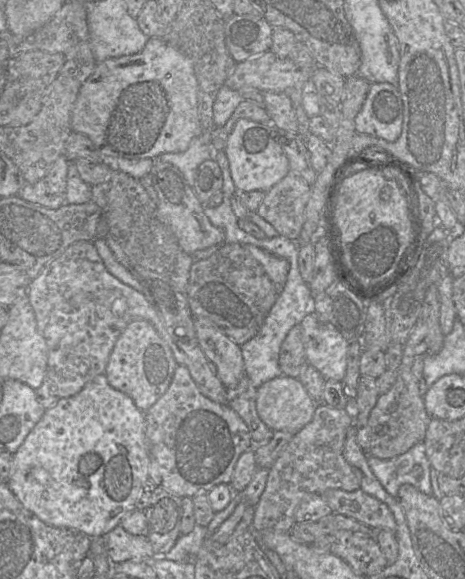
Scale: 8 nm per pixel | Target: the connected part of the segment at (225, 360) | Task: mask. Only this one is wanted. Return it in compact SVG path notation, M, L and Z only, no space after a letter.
M194 317L194 327L199 345L215 368L220 381L234 388L245 375L240 345L230 340L211 321Z

